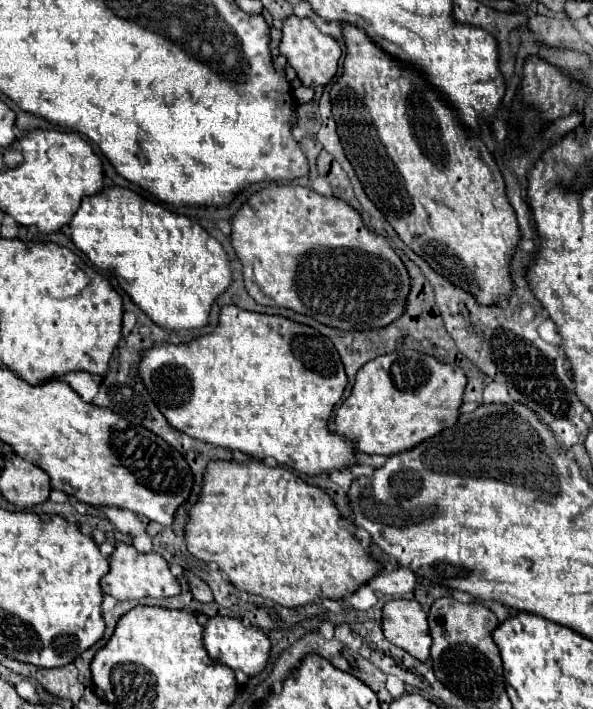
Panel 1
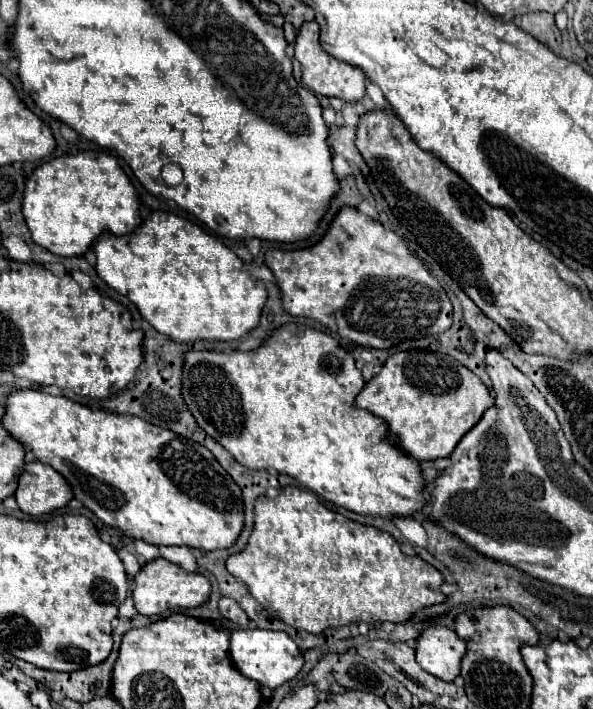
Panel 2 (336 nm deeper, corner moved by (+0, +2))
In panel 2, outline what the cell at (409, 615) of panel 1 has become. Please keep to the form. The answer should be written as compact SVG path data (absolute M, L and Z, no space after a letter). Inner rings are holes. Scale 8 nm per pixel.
M442 625L424 629L416 639L416 663L442 681L454 681L460 673L464 651L464 641L452 629Z

